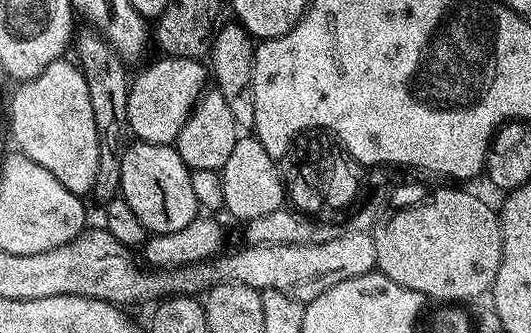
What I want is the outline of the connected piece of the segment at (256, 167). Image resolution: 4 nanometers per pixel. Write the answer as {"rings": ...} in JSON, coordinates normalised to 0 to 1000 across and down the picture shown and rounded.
{"rings":[[[478,405],[452,408],[416,511],[412,544],[420,577],[418,625],[435,637],[452,670],[492,658],[492,646],[507,646],[507,634],[535,625],[537,547],[525,523],[525,495]]]}

